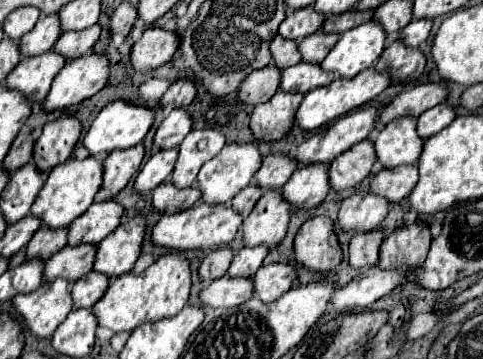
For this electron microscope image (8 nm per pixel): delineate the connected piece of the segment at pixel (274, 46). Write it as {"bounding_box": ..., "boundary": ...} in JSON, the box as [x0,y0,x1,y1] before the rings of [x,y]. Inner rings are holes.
{"bounding_box":[271,35,301,69],"boundary":[[[277,35],[271,41],[271,55],[275,59],[275,65],[279,65],[279,69],[301,63],[301,53],[297,49],[297,43],[291,39],[283,39],[281,35]]]}

